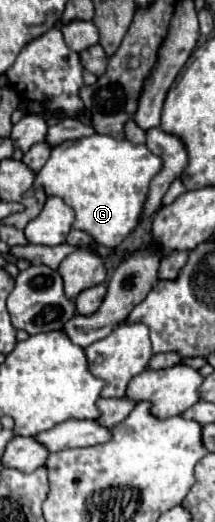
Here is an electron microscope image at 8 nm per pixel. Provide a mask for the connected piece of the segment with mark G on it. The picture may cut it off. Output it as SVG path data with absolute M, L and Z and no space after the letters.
M95 133L53 147L51 157L35 175L35 185L25 197L37 189L43 189L45 195L61 197L75 211L75 229L89 233L99 245L117 247L139 225L149 183L161 165L161 159L145 145L133 145L127 139L117 141L109 135Z

